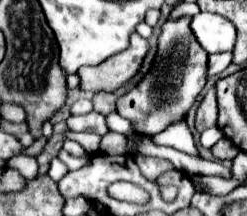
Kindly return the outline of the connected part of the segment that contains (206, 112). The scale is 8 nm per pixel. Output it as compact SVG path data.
M211 89L205 93L203 101L199 103L199 109L195 115L195 129L201 133L215 125L217 125L217 97L215 97L215 91Z

